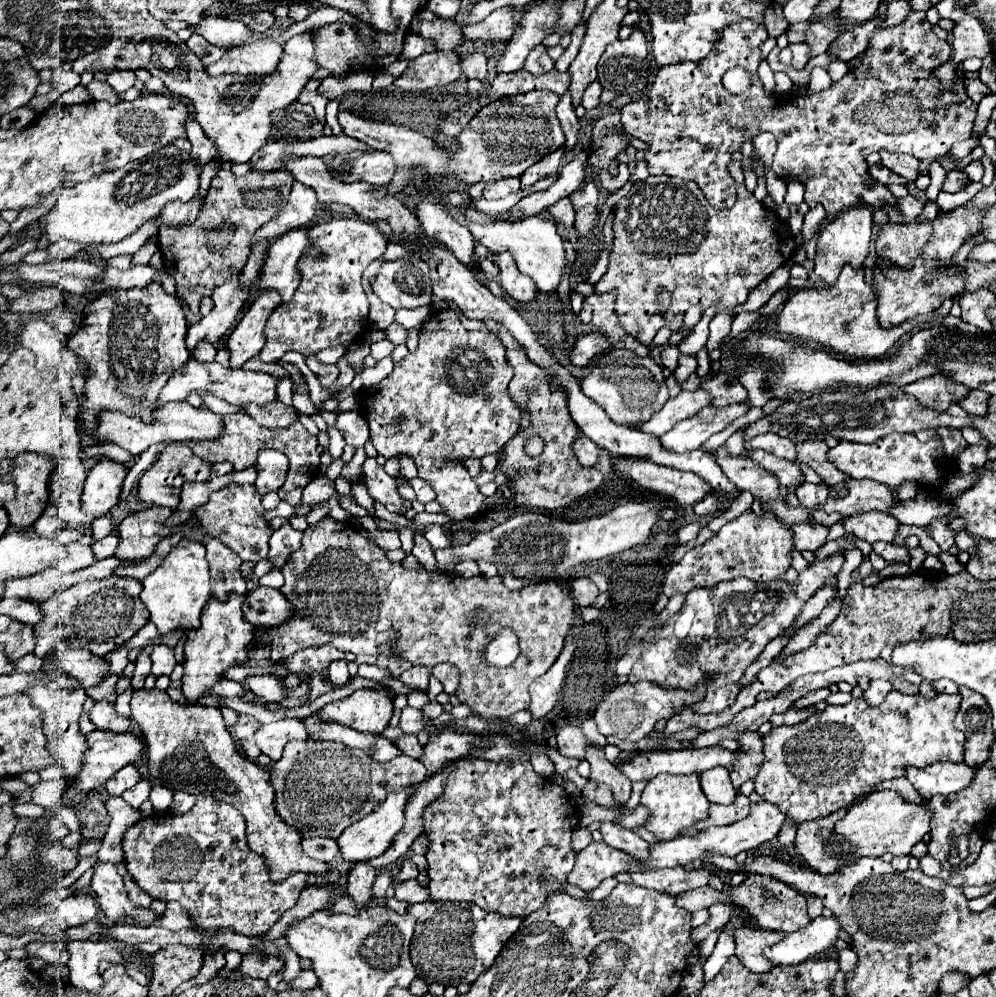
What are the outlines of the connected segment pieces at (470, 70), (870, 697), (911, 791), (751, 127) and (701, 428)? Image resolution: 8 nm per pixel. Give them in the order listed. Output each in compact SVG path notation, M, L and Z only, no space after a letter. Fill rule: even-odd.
M472 52L462 60L462 70L468 78L486 80L486 56L482 52Z
M870 680L870 686L868 690L864 690L864 700L870 704L870 706L876 706L876 704L882 704L886 694L892 690L890 682L888 680Z
M906 777L881 782L878 786L876 786L874 791L885 789L897 791L907 802L914 802L915 804L921 804L924 802L924 798L913 788Z
M920 10L912 12L902 24L888 28L888 34L884 34L884 42L880 42L880 46L884 46L884 50L880 50L880 66L888 66L888 78L892 78L892 82L908 82L908 90L896 90L896 98L884 98L884 102L892 102L892 110L888 110L888 106L880 106L880 102L872 102L872 106L864 106L864 110L860 110L856 118L836 118L836 122L826 122L816 114L808 114L808 96L798 90L790 90L786 94L764 92L757 69L761 62L760 44L766 38L768 38L766 28L756 26L756 22L740 22L726 26L724 38L720 38L716 50L712 50L706 58L698 62L680 62L672 66L662 66L656 72L654 80L646 84L646 88L638 96L634 96L632 102L622 106L620 114L626 132L648 144L646 162L650 174L666 174L692 180L700 186L700 190L714 208L730 208L734 206L734 192L736 192L736 182L728 172L732 154L738 152L744 142L754 140L758 132L770 132L778 140L778 150L770 164L772 172L780 176L786 184L790 182L804 184L806 188L804 202L810 208L820 204L824 206L828 218L836 218L846 208L872 206L872 208L896 210L898 216L902 218L894 194L884 184L878 184L870 176L866 156L870 152L888 150L890 154L910 154L914 158L942 158L950 152L950 148L956 142L966 140L972 132L976 104L972 102L972 98L968 98L968 94L964 94L960 78L956 80L956 84L952 84L950 90L946 90L946 100L944 96L934 92L938 90L938 80L932 78L930 70L950 58L952 46L946 40L940 40L932 32L926 14ZM732 66L744 66L750 72L751 86L744 94L738 96L730 94L722 86L722 74Z
M732 404L728 408L714 408L706 406L696 416L676 424L668 434L660 438L666 450L688 452L698 450L712 434L730 426L736 418L744 416L750 410L748 404Z

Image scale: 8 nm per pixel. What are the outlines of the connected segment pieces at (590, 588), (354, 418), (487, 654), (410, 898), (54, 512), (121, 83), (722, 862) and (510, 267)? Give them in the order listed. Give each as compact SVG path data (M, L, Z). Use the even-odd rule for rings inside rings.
M574 578L570 580L570 594L580 606L590 606L594 598L600 594L596 584L590 578Z
M350 410L350 412L340 412L338 414L338 422L336 428L340 430L340 434L344 436L346 444L360 448L368 442L370 432L368 432L368 424L364 420L364 414L360 414L360 410Z
M503 628L486 646L483 653L485 661L496 668L510 666L520 654L518 638L510 628Z
M414 878L404 880L404 882L396 882L396 884L394 884L394 896L396 896L398 900L406 900L408 904L430 900L428 888L420 886L418 880L414 880Z
M50 502L48 504L48 508L42 512L42 516L36 520L36 524L32 526L32 530L36 532L36 534L40 534L40 536L50 536L50 534L54 534L56 530L60 530L60 528L64 528L66 524L60 520L60 516L58 516L58 508L54 506L54 502Z
M112 70L112 72L108 74L108 80L106 80L106 82L108 82L116 92L126 92L128 88L134 86L134 80L136 80L136 76L134 76L132 70Z
M714 856L712 858L714 866L724 870L724 872L734 872L734 870L740 870L740 864L736 864L734 858L728 858L728 856Z
M494 252L494 264L500 268L500 286L518 302L530 302L536 296L536 284L526 274L520 274L514 258L508 252Z

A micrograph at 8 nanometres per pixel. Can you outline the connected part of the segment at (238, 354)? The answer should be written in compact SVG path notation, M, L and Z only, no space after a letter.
M264 292L250 304L226 344L230 350L230 368L242 368L244 362L260 354L264 346L264 324L276 306L280 306L276 292Z

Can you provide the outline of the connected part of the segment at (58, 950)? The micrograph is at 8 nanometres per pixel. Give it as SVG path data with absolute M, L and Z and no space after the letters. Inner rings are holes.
M32 942L26 946L28 956L42 958L48 964L66 964L68 962L68 950L62 942Z

